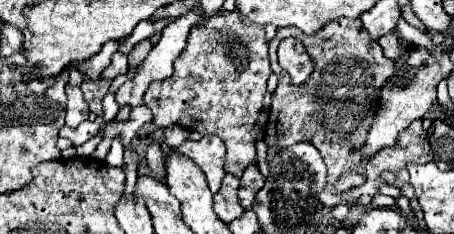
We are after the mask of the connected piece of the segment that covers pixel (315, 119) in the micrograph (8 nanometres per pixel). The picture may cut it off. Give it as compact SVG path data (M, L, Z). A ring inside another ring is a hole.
M340 18L336 22L330 22L326 28L322 28L312 36L306 36L292 26L280 28L276 32L276 38L270 42L270 64L272 72L278 74L278 88L272 94L272 106L264 130L268 164L272 162L274 154L278 154L282 148L298 144L302 140L314 144L320 150L328 168L326 192L331 193L318 195L318 200L324 206L334 207L347 203L351 205L361 196L376 196L378 188L382 186L380 174L384 170L392 170L400 180L408 182L406 172L408 162L412 164L432 162L430 144L422 128L422 120L416 120L406 130L402 130L402 134L398 136L398 146L378 150L378 154L374 154L370 160L364 160L360 156L360 150L366 142L366 134L370 130L370 122L374 120L374 114L378 110L378 90L382 90L382 86L394 74L394 62L384 58L380 44L370 38L370 34L366 32L366 28L358 18ZM288 36L302 40L306 52L310 52L310 58L314 58L314 74L302 86L294 86L290 82L290 76L280 68L276 60L278 44ZM346 170L356 170L364 174L366 184L342 194L334 194L332 191L334 182Z

